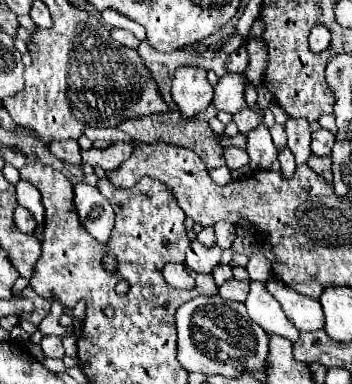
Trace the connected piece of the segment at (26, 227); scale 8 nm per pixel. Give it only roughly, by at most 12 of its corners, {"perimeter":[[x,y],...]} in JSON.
{"perimeter":[[24,207],[16,209],[16,227],[32,233],[36,221]]}

